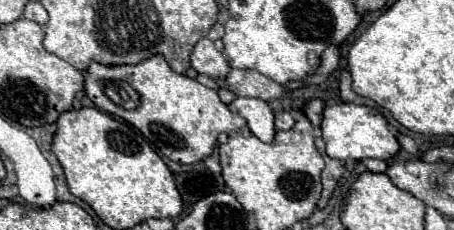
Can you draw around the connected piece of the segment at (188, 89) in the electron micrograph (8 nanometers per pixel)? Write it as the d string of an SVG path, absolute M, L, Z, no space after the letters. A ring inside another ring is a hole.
M150 56L138 64L122 66L92 62L86 70L84 90L100 110L134 124L158 152L180 164L194 164L210 156L220 132L236 132L246 126L244 118L230 112L216 90L170 70L162 56ZM130 88L138 98L130 98Z

